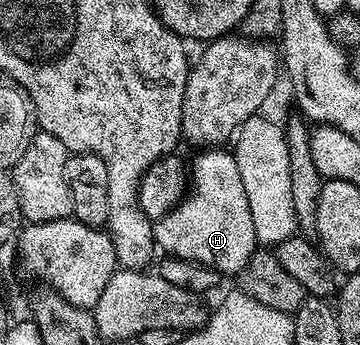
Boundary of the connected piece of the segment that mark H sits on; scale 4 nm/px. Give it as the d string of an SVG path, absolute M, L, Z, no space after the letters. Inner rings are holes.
M208 147L198 153L200 154L193 159L192 165L190 161L190 188L165 217L155 222L154 241L159 248L161 245L165 249L165 254L202 263L218 270L221 275L236 275L258 248L250 205L246 201L245 188L242 187L242 178L238 173L238 163L235 162L233 154L224 147Z

